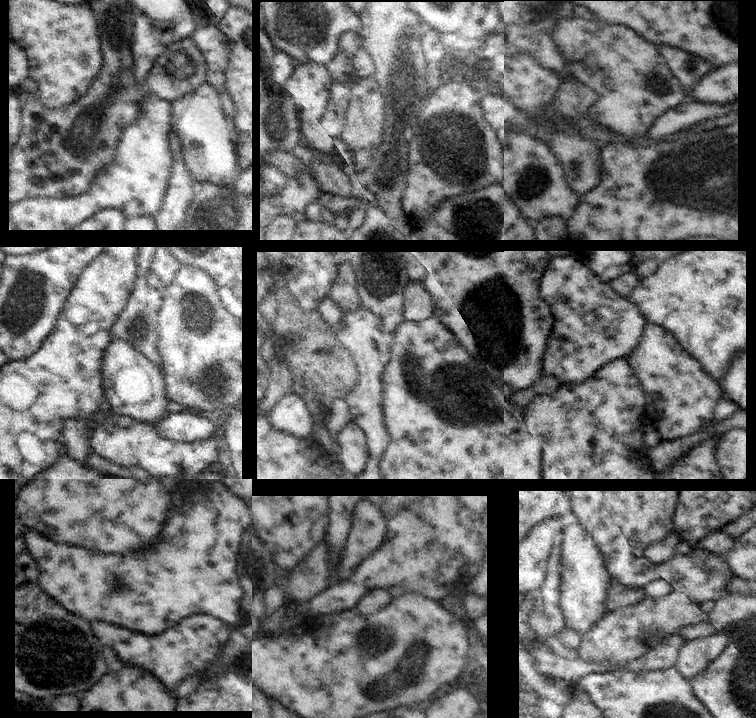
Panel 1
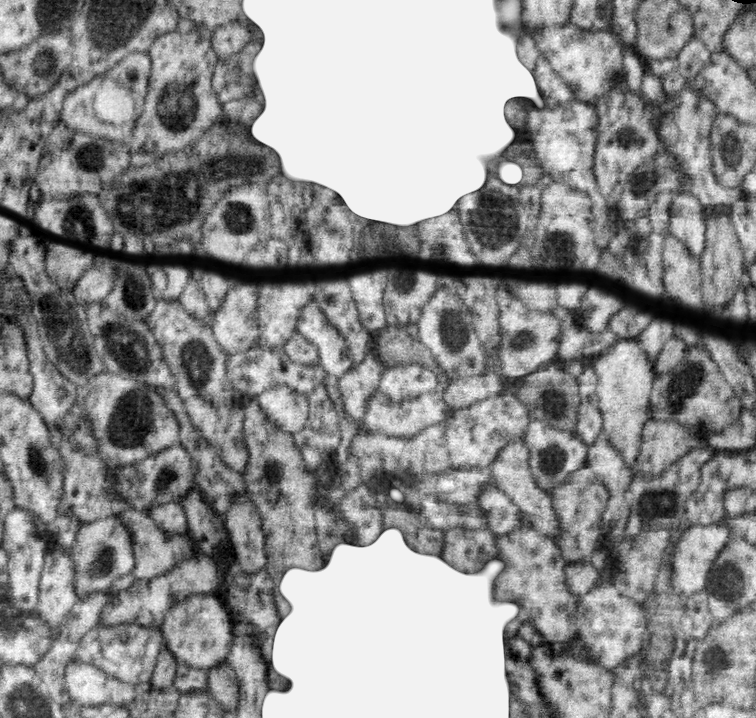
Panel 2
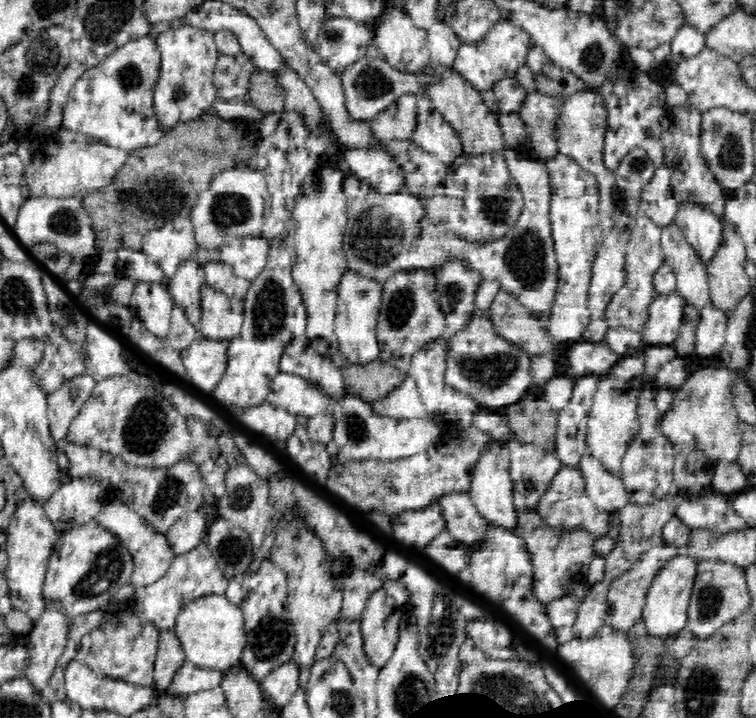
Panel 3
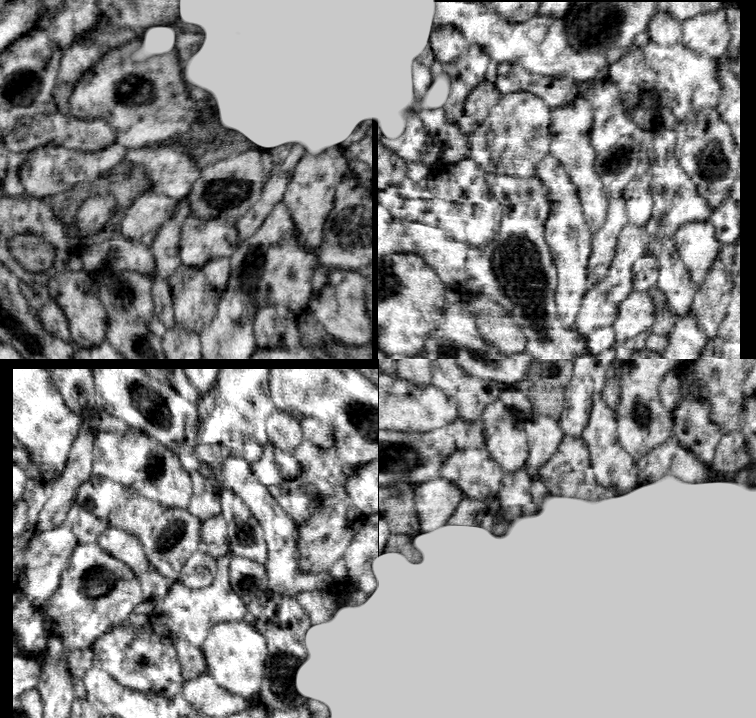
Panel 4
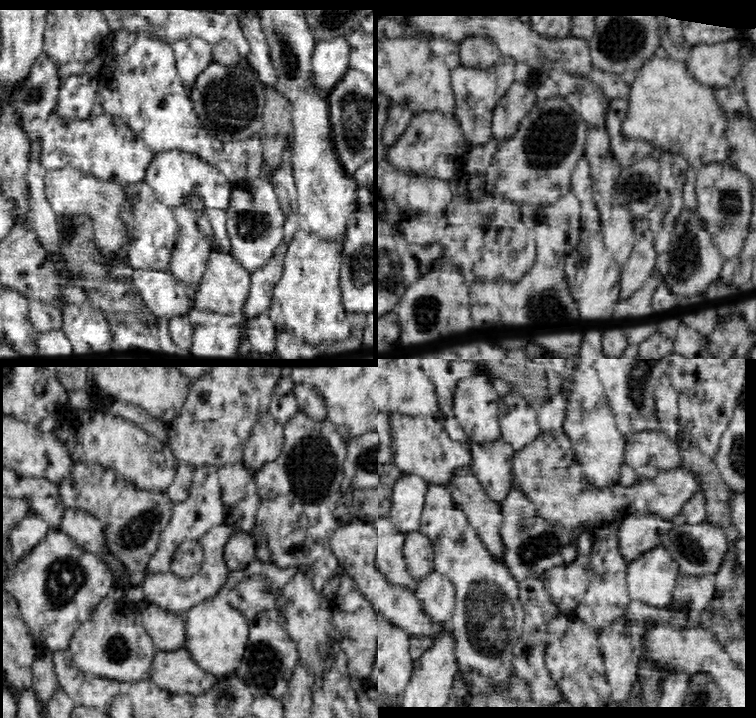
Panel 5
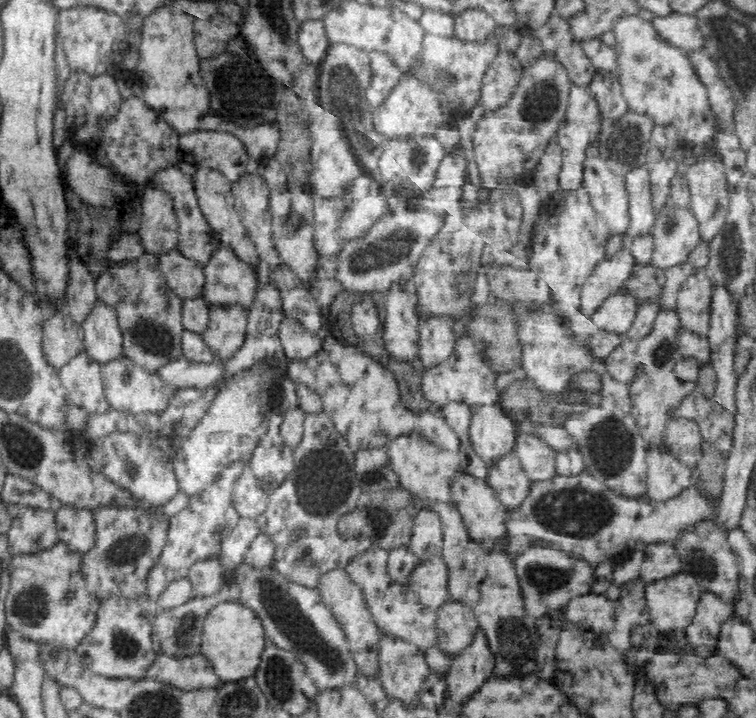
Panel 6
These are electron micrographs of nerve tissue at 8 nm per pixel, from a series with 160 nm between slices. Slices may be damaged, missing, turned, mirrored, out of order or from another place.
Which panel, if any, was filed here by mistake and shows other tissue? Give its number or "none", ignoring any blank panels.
1

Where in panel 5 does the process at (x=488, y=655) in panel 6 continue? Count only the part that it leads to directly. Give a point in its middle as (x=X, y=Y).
(x=431, y=684)

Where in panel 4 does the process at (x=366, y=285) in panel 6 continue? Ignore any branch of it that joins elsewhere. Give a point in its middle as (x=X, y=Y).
(x=518, y=272)

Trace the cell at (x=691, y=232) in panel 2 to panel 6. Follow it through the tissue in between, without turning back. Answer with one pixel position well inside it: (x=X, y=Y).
(x=748, y=449)

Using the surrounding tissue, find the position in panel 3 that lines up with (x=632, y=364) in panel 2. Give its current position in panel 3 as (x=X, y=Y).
(x=622, y=398)

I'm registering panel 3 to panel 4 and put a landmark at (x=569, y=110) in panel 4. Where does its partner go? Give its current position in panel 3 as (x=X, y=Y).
(x=593, y=107)

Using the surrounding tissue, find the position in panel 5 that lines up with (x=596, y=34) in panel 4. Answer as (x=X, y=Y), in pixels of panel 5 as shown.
(x=621, y=53)

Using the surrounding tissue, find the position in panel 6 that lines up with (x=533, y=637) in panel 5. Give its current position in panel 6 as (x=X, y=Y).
(x=557, y=663)

